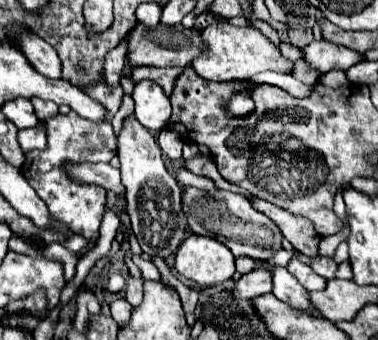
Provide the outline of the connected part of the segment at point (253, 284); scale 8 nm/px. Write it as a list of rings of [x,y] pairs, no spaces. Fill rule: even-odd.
[[[256,269],[248,275],[242,275],[232,291],[234,299],[254,299],[272,291],[272,273],[268,269]]]

